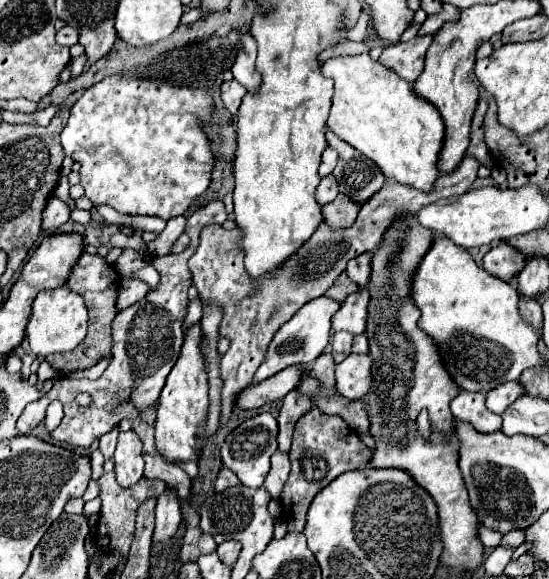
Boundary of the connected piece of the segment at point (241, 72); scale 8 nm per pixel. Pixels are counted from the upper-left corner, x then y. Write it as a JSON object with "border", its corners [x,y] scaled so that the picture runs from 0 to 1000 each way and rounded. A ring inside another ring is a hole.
{"border":[[[444,60],[441,67],[441,88],[434,92],[434,98],[426,102],[426,112],[423,112],[423,130],[434,143],[441,143],[455,161],[466,161],[470,150],[474,150],[474,126],[466,123],[463,116],[463,105],[466,105],[466,95],[470,95],[470,85],[466,85],[466,71],[459,67],[459,60]]]}

